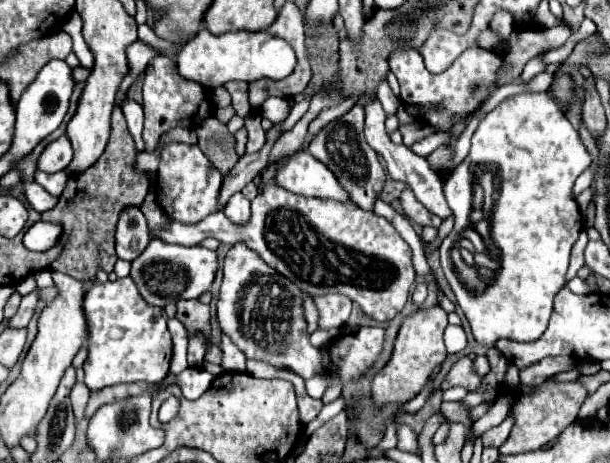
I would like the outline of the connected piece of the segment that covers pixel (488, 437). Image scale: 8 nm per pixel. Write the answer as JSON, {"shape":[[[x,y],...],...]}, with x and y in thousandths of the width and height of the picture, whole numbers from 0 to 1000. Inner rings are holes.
{"shape":[[[834,894],[818,920],[811,920],[792,937],[792,963],[821,963],[825,950],[834,942],[841,916],[844,916],[844,903],[841,903],[841,894]]]}

